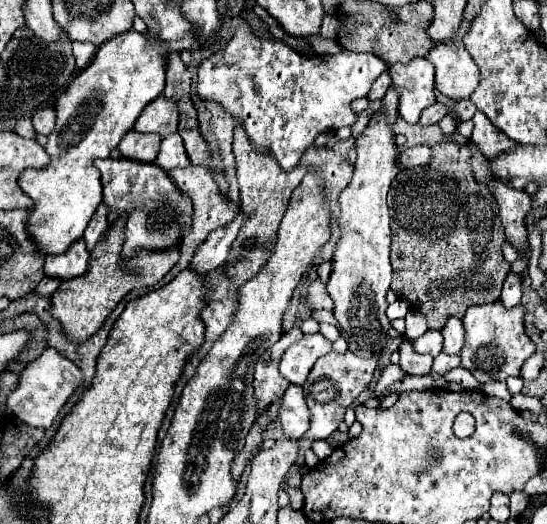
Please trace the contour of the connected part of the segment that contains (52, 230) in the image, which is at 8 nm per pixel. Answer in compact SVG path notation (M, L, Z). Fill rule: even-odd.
M129 30L129 32L123 32L123 34L107 40L97 50L93 62L71 80L71 84L67 86L67 90L59 96L59 100L55 104L55 112L57 112L55 130L47 136L47 144L45 144L45 152L49 154L51 162L45 168L27 168L19 176L21 190L33 200L33 206L29 208L31 218L27 222L27 234L31 234L31 242L35 242L35 246L39 246L39 250L43 250L43 256L63 254L73 242L77 242L83 236L91 216L95 214L97 206L101 204L101 180L99 180L101 174L93 166L93 160L109 158L109 152L113 148L117 148L121 138L133 128L141 110L163 92L167 56L181 54L183 50L193 52L193 50L203 48L203 44L205 42L201 42L201 38L195 34L195 30L191 30L181 40L161 42L161 44L155 44L145 34Z

